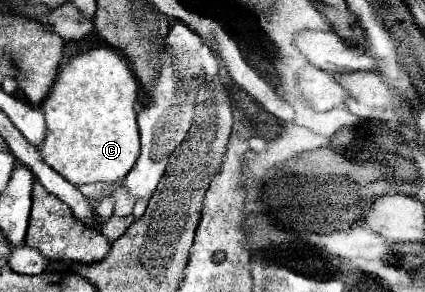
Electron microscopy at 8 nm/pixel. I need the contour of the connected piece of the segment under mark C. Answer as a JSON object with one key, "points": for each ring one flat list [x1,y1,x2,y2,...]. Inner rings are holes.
{"points":[[97,45,73,57,67,65,61,65,49,97,41,105,47,119,47,137,39,151,45,163,73,185,97,181,121,183,121,179,125,179,125,175,139,157,137,111,133,109,137,93,139,85,133,77,133,71,129,69,129,63,121,53,115,53,115,49,107,45]]}

